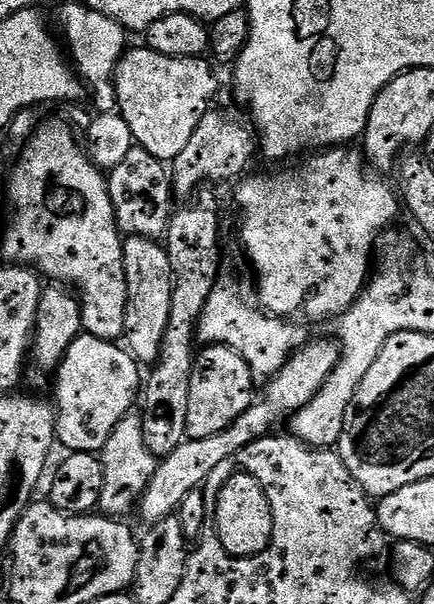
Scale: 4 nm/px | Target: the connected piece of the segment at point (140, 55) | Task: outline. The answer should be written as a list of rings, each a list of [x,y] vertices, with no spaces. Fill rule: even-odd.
[[[145,45],[131,46],[114,70],[116,110],[128,121],[135,144],[163,161],[180,157],[192,133],[211,110],[218,79],[205,58],[164,57]]]

